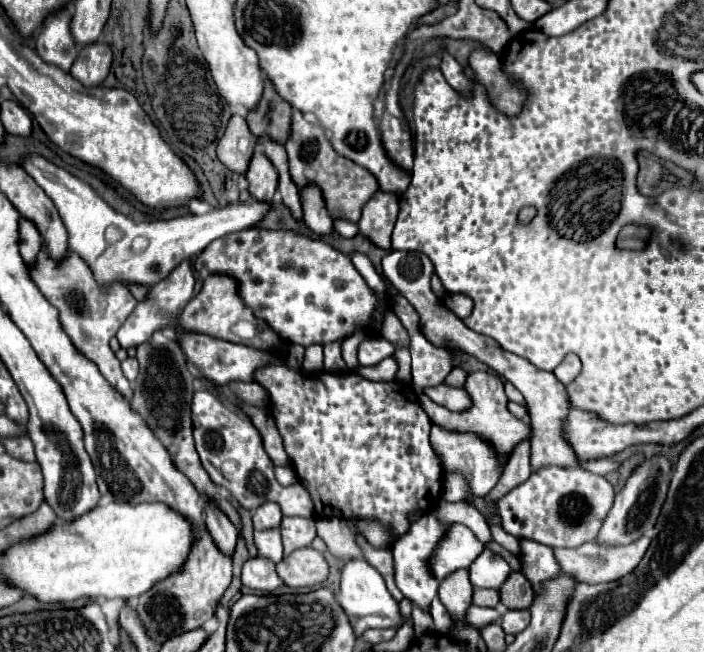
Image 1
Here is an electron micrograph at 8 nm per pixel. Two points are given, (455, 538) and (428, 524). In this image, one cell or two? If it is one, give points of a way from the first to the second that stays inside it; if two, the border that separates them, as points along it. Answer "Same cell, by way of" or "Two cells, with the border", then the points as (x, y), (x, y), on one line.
Two cells, with the border (441, 581), (435, 577), (429, 561), (432, 559), (434, 550), (441, 543), (442, 538), (446, 535), (451, 525)

